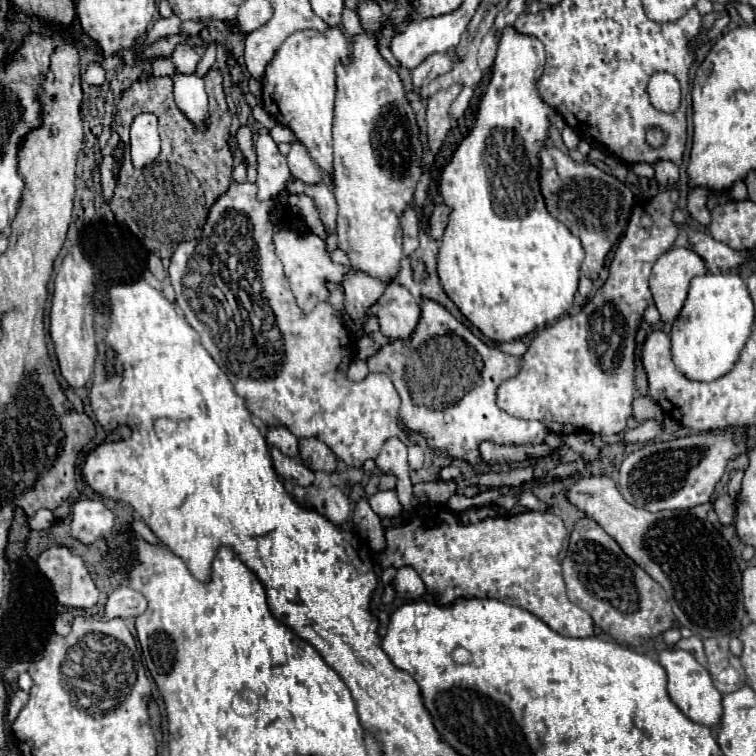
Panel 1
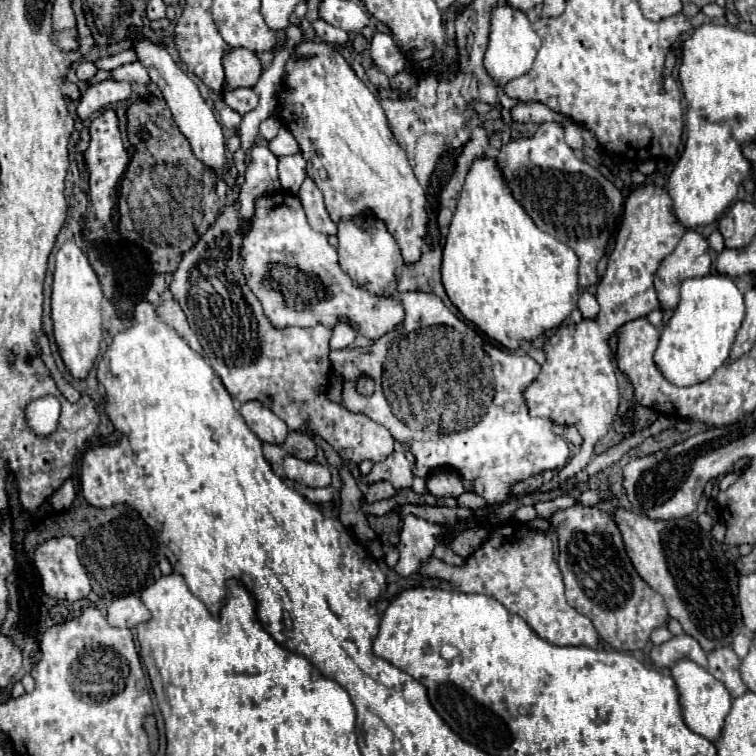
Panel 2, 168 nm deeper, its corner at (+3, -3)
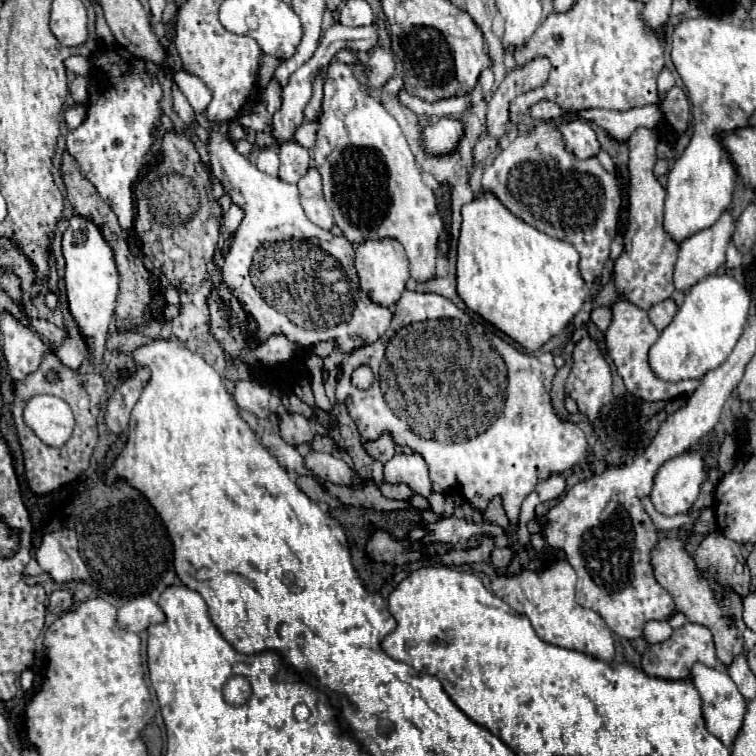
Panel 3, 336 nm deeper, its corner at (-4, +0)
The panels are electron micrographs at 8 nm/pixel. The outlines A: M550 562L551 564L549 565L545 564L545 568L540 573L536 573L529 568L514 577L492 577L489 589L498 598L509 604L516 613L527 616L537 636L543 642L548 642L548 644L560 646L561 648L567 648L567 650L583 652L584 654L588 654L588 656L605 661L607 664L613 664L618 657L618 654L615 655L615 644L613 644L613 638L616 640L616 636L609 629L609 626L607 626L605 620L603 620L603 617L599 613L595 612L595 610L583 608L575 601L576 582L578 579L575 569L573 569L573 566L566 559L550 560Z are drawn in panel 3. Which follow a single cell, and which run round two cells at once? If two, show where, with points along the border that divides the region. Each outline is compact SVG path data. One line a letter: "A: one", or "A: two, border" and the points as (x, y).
A: one

